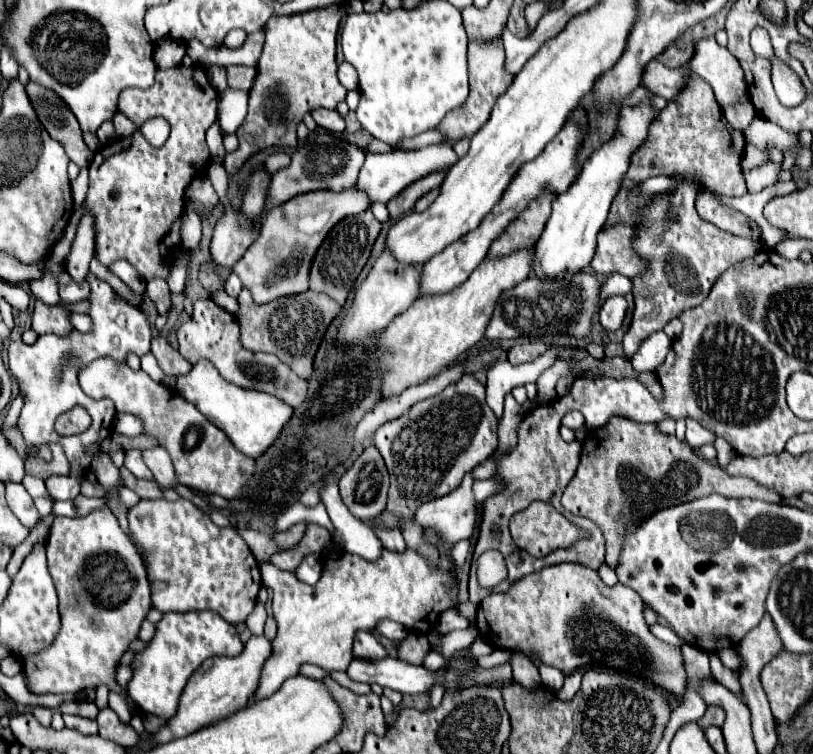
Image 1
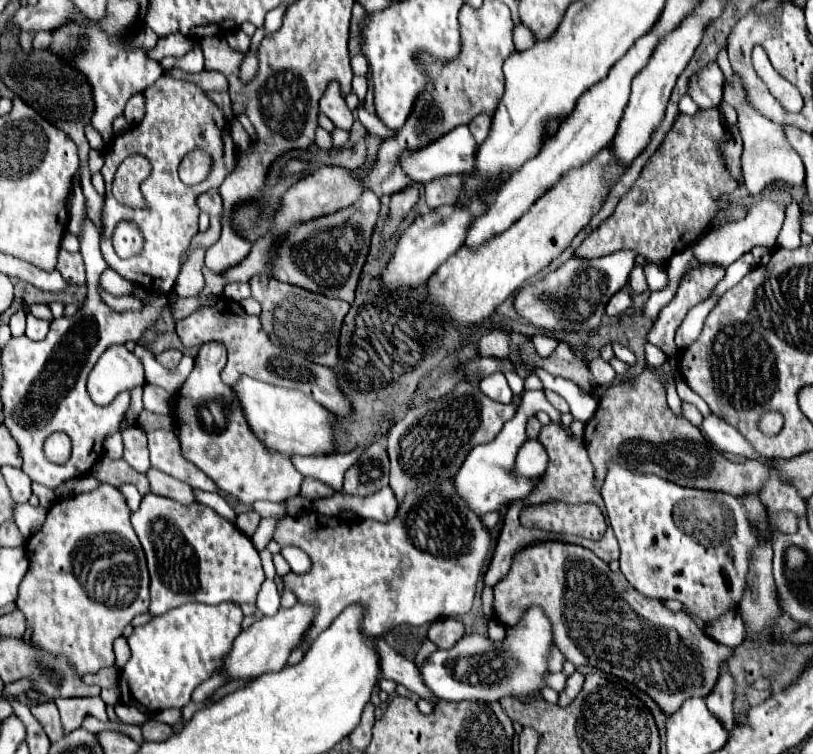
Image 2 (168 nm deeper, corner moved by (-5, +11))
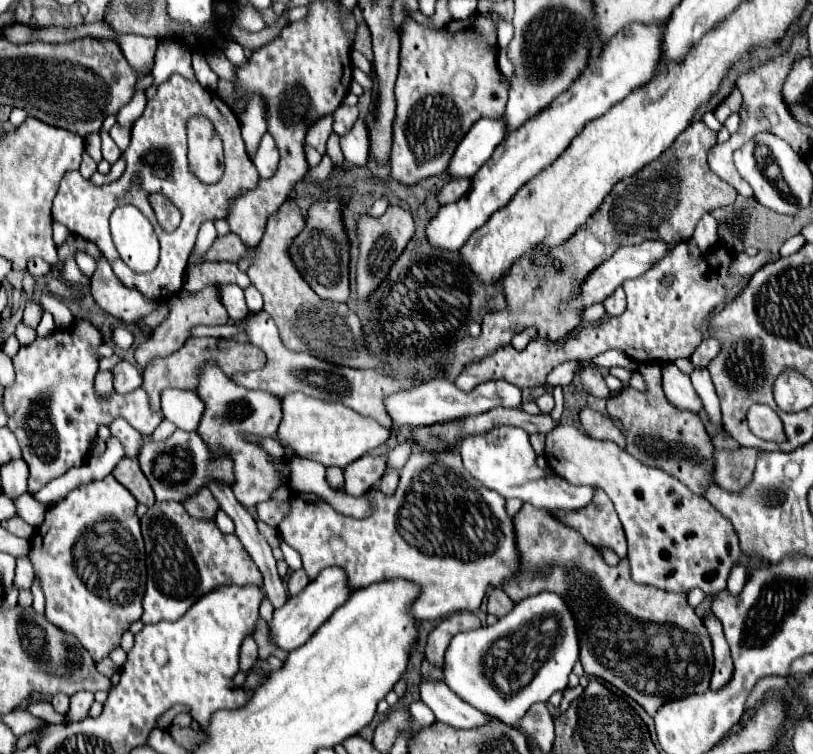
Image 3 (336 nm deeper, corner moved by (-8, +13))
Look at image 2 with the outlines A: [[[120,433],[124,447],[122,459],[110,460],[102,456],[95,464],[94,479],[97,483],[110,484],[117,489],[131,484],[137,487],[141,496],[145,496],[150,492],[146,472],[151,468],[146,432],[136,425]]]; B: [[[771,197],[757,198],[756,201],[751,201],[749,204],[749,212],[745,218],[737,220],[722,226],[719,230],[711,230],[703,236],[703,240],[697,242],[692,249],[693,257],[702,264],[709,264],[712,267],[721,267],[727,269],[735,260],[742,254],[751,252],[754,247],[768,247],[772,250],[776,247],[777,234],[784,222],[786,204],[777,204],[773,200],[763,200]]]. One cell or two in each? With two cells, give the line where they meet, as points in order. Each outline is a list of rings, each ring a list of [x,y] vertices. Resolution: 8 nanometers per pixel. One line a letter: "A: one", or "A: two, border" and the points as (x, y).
A: two, border (121, 459), (138, 472), (145, 474)
B: one

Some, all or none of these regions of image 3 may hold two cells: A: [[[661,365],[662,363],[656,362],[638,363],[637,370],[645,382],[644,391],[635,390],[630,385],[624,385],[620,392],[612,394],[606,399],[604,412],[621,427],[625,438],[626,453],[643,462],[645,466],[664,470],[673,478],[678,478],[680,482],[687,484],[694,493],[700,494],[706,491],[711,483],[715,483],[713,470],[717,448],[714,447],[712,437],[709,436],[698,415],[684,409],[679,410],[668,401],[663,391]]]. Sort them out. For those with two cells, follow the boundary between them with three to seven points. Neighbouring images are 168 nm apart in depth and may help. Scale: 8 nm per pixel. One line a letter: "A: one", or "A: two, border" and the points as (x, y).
A: one

